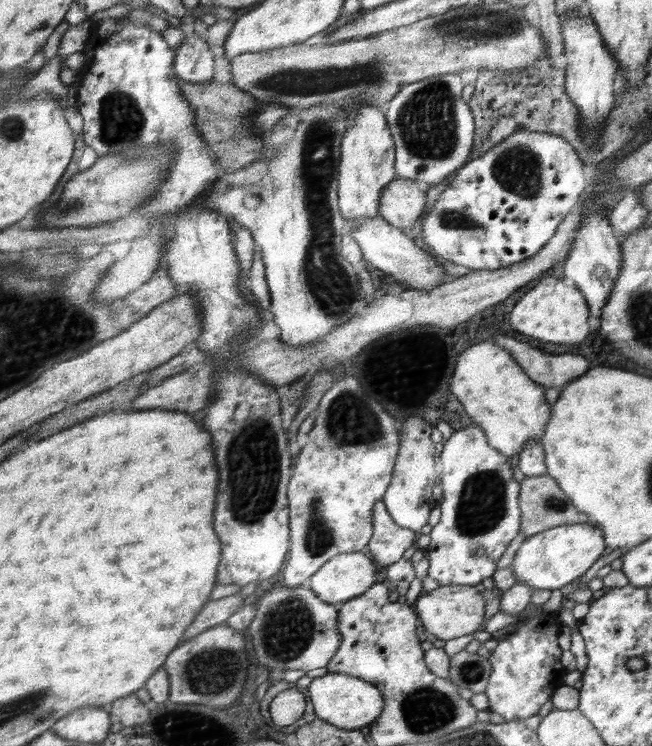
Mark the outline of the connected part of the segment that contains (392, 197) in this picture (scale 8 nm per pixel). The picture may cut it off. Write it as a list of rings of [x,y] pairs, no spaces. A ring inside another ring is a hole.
[[[397,177],[381,195],[379,216],[395,228],[410,233],[414,224],[424,214],[426,192],[424,186],[414,180]]]

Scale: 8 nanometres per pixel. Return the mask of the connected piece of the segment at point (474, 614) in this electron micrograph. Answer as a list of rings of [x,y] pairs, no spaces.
[[[440,585],[431,592],[424,592],[416,599],[414,606],[424,628],[440,640],[452,640],[472,634],[483,623],[485,598],[475,586]]]

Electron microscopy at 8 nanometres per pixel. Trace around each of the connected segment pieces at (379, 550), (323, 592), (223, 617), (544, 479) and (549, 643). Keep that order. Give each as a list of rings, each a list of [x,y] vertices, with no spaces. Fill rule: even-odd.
[[[382,500],[374,509],[374,534],[366,546],[372,558],[389,567],[402,558],[402,554],[414,544],[417,534],[394,522]]]
[[[362,551],[346,552],[333,556],[306,583],[320,597],[320,600],[327,601],[328,604],[333,604],[337,607],[363,594],[363,592],[367,592],[375,584],[376,568],[370,562],[370,558],[362,554]]]
[[[239,594],[209,601],[203,610],[199,612],[199,616],[193,620],[191,626],[187,628],[187,632],[185,632],[182,641],[194,639],[209,628],[225,623],[236,611],[239,611],[247,601],[248,600]]]
[[[548,474],[542,476],[527,476],[520,482],[519,506],[523,510],[523,531],[524,536],[534,536],[548,529],[567,524],[588,523],[589,516],[586,513],[579,512],[572,505],[567,495],[559,487],[559,484]]]
[[[542,610],[518,622],[512,634],[498,641],[491,651],[491,673],[487,687],[488,710],[504,717],[506,721],[524,721],[542,708],[544,702],[550,701],[550,696],[562,686],[562,676],[566,676],[564,666],[560,664],[562,650],[558,646],[560,624],[556,613],[552,616],[542,614]]]

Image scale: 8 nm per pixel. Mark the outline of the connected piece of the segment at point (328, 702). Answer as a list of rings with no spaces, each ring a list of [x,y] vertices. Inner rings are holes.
[[[326,673],[324,676],[313,678],[305,694],[313,705],[315,717],[344,730],[360,730],[370,726],[384,710],[385,701],[378,688],[360,677],[344,673]]]

